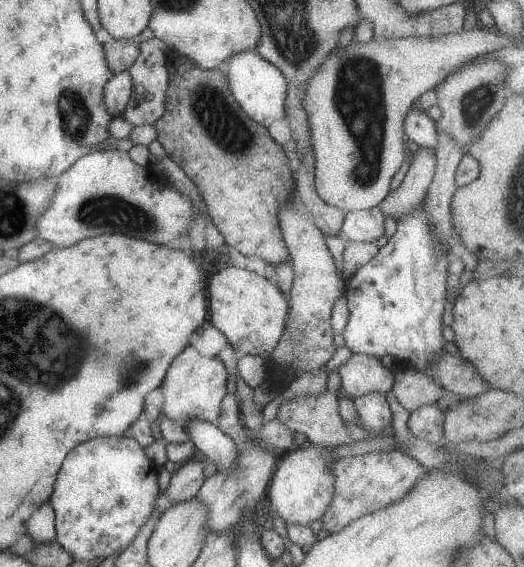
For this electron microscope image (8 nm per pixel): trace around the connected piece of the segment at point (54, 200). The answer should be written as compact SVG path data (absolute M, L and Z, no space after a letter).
M102 150L101 152L91 152L81 158L78 158L67 170L65 170L58 178L56 182L56 188L52 192L52 198L50 198L48 207L40 212L40 216L35 221L35 237L40 240L46 240L53 247L66 247L72 246L79 240L84 238L90 238L94 236L101 236L102 234L124 234L124 236L132 236L132 238L140 238L140 240L148 240L152 244L158 244L158 246L168 246L172 250L182 249L181 243L177 242L178 236L187 236L188 226L192 224L192 218L194 218L194 206L184 194L180 194L178 190L173 188L173 185L169 183L160 173L156 167L142 167L134 162L130 161L127 152L120 152L114 150Z

